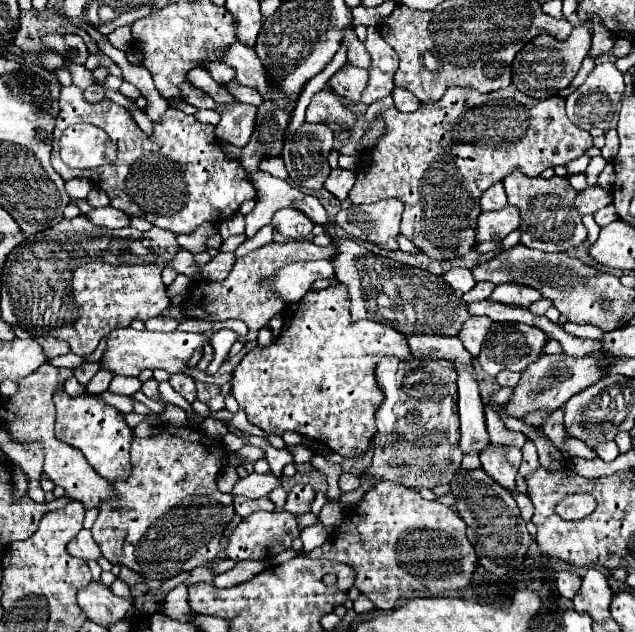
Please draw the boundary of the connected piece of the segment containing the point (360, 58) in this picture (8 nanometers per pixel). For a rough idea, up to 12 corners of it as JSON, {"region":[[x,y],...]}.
{"region":[[353,27],[343,31],[347,61],[355,67],[369,67],[369,57]]}

